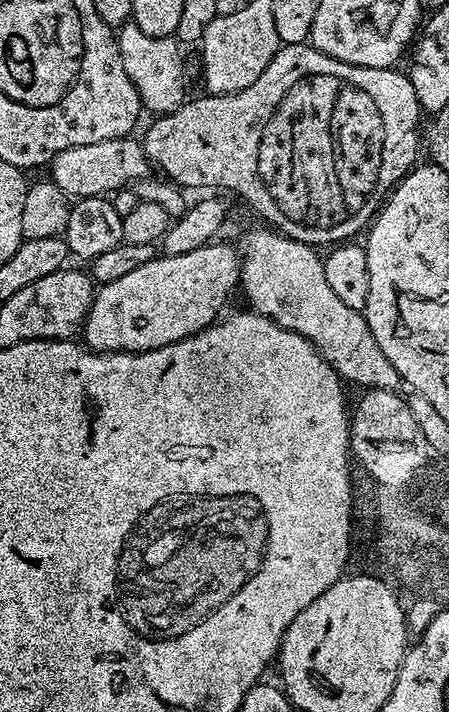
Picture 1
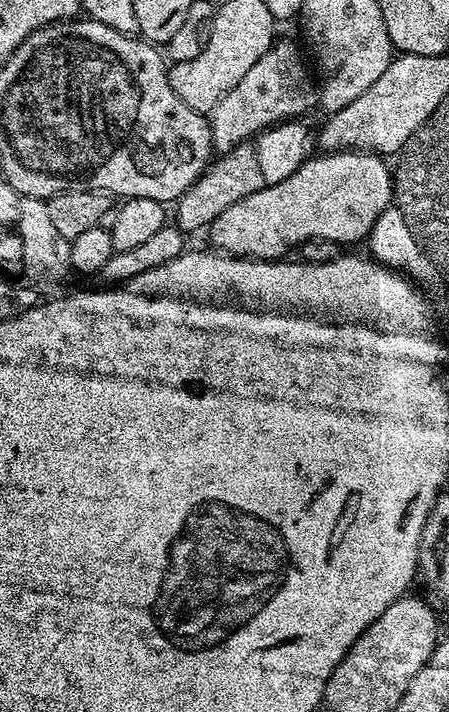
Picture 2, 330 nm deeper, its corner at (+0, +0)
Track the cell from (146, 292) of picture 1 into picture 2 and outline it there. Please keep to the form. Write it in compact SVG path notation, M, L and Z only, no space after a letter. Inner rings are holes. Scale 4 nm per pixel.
M349 150L347 152L330 152L313 155L304 161L302 167L294 170L290 178L278 182L278 186L270 186L258 190L258 194L250 194L242 198L242 202L234 202L210 225L213 249L229 256L243 256L254 260L282 260L289 255L288 251L299 249L302 242L310 238L330 238L334 243L347 246L363 241L372 233L374 222L384 213L394 200L392 191L392 172L383 164L381 157L375 152Z

